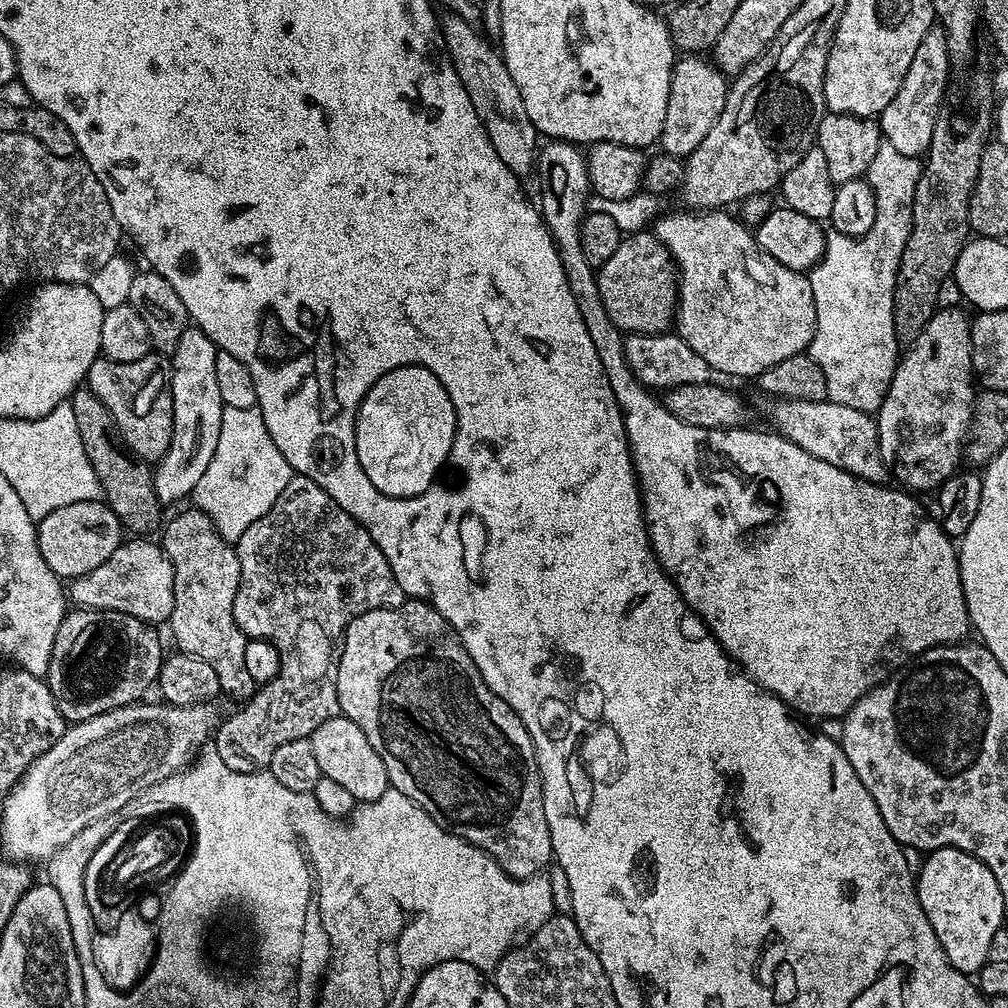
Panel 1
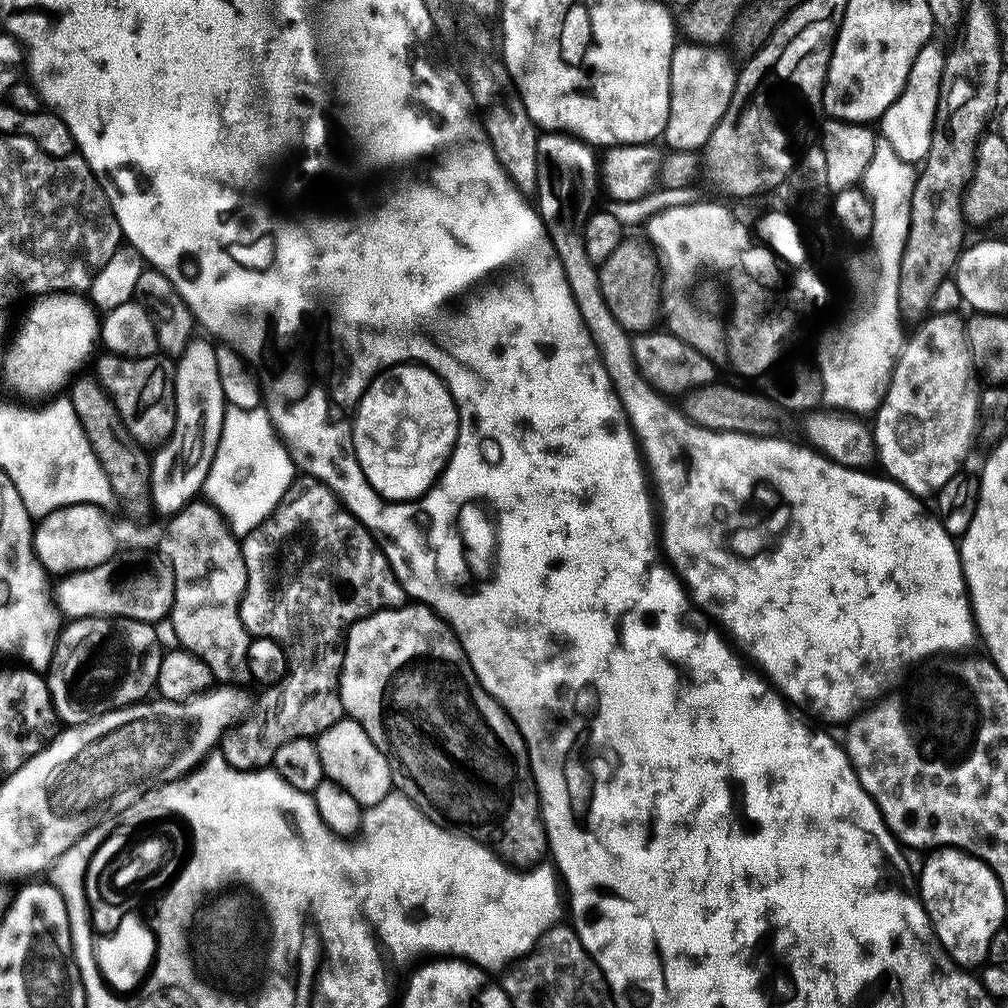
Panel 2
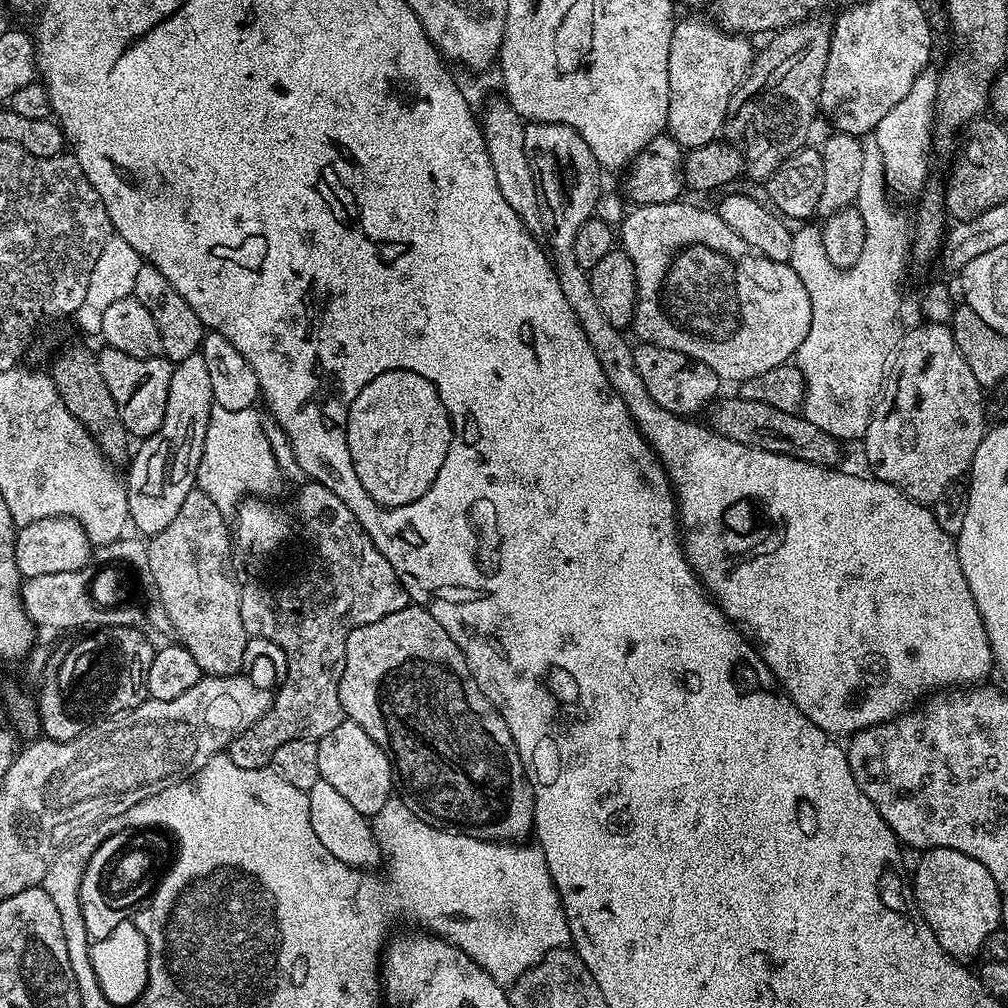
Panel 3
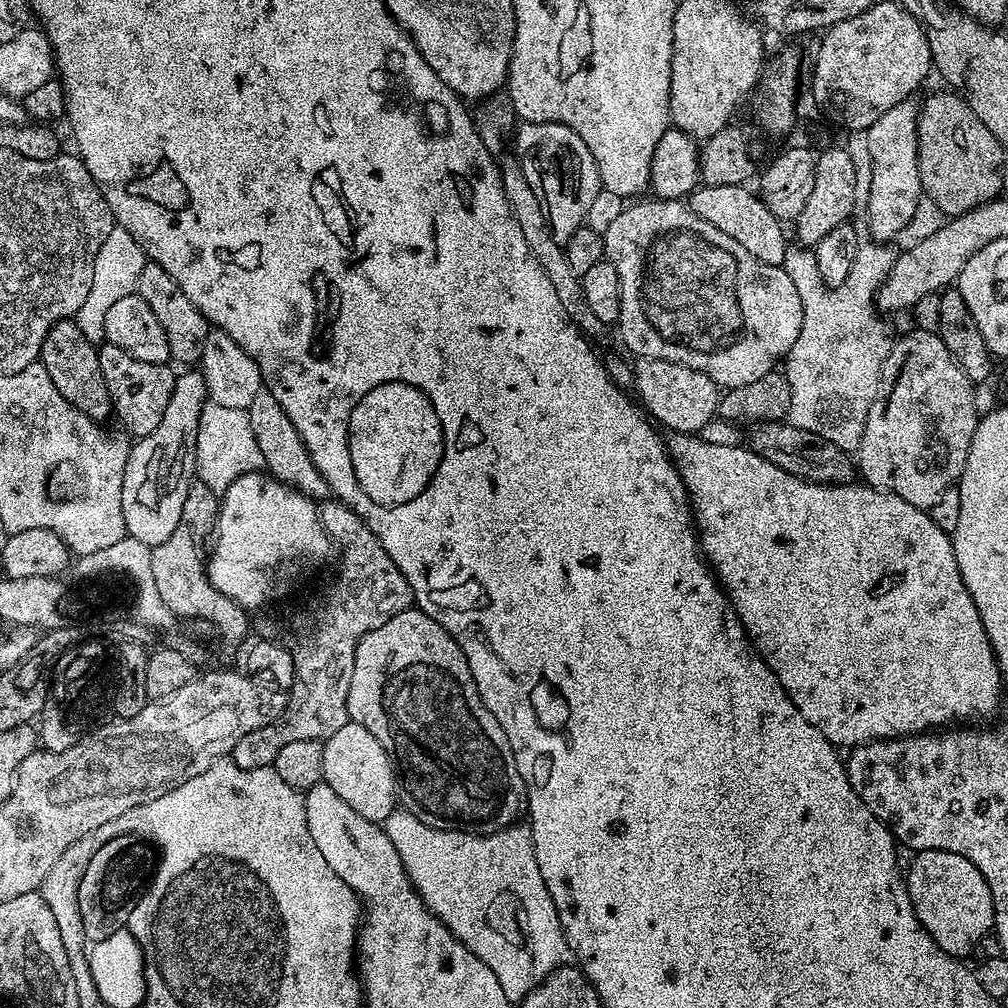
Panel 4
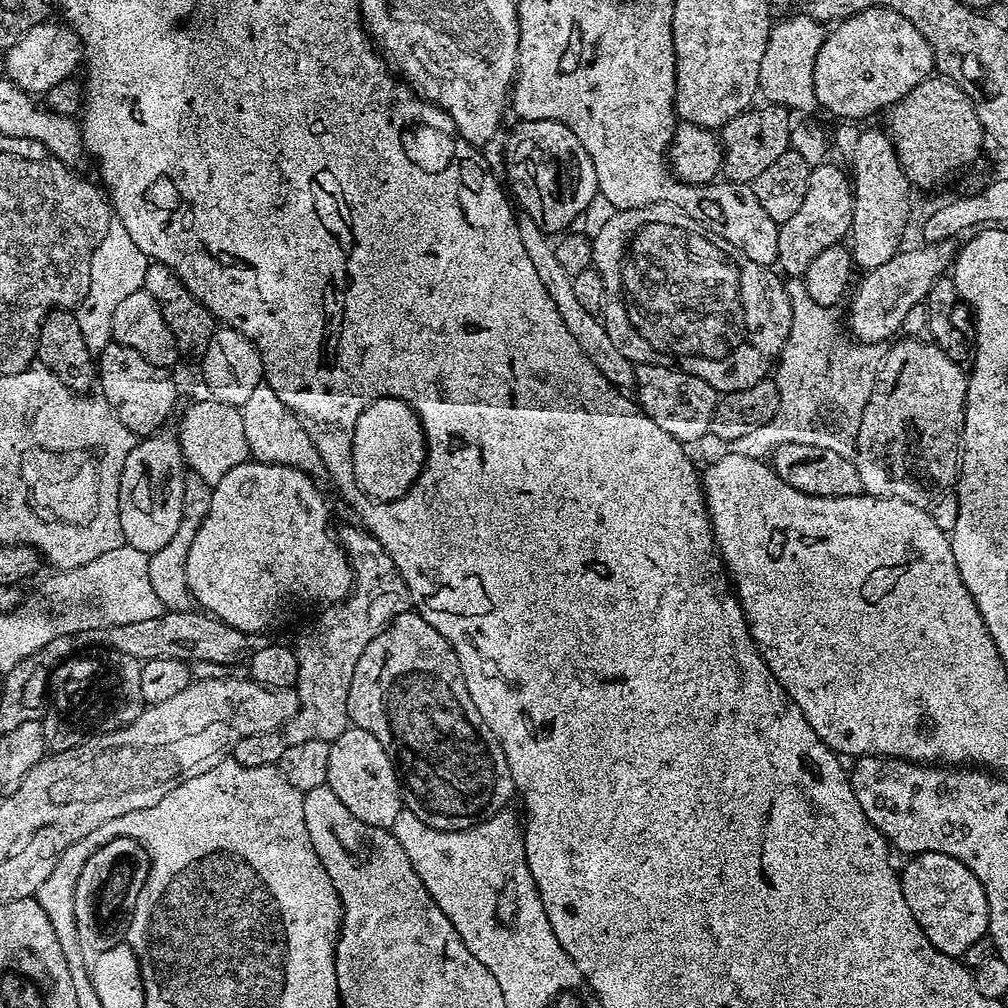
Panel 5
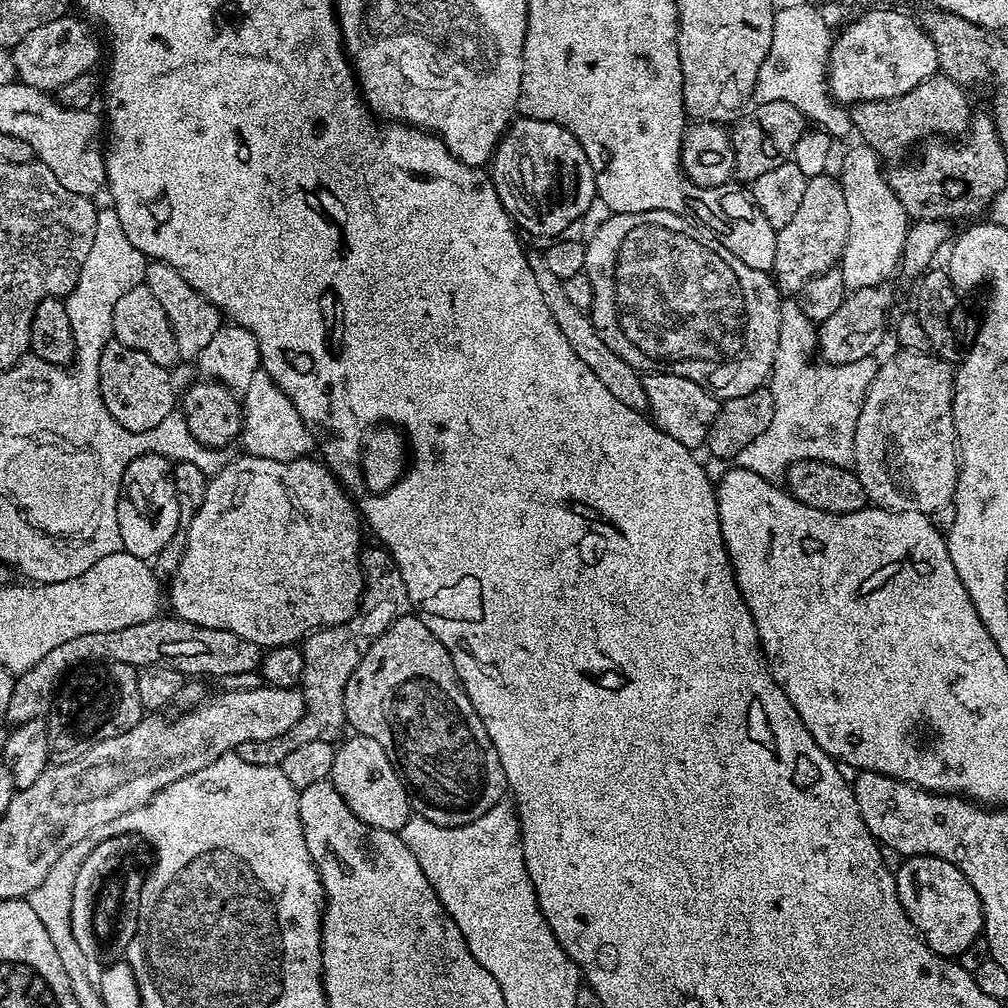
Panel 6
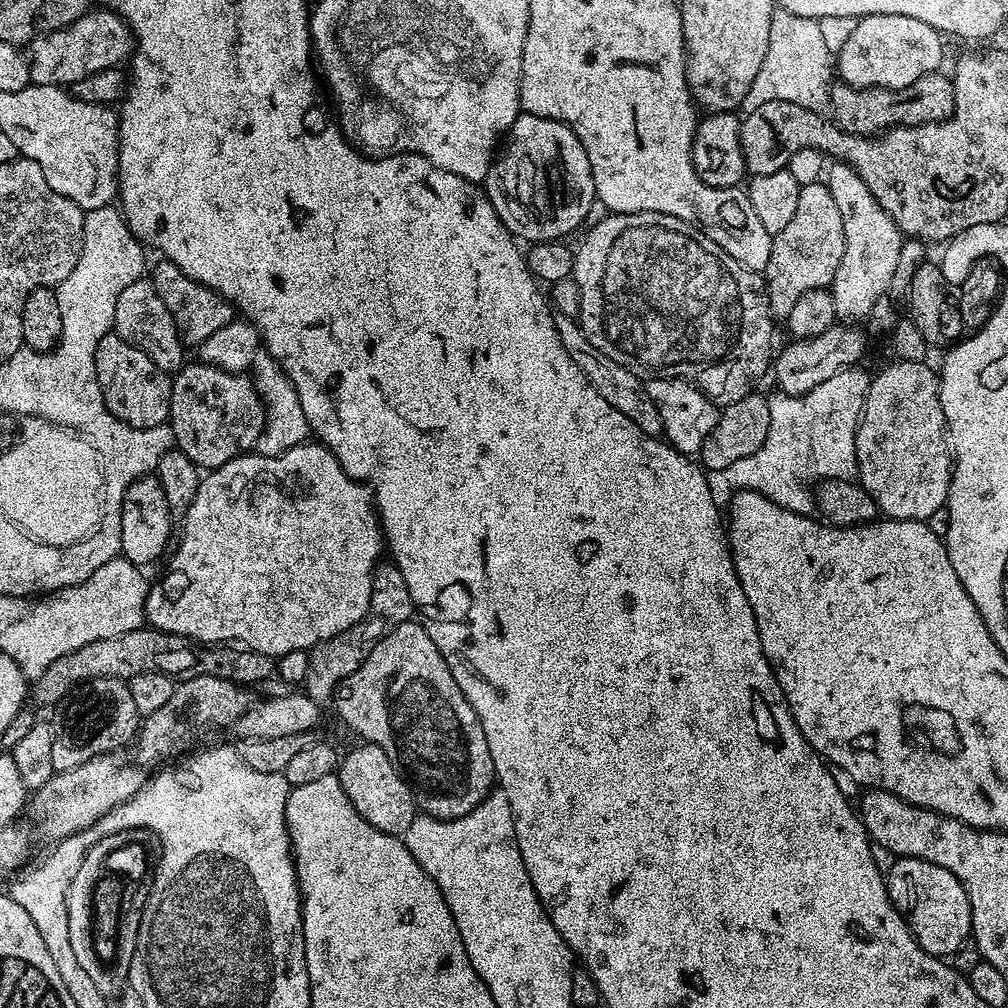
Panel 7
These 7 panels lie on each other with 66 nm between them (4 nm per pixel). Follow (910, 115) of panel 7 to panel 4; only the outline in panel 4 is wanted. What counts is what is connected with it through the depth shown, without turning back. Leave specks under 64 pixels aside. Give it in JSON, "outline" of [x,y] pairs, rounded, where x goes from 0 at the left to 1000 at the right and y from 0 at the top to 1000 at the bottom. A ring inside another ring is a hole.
{"outline":[[[937,89],[940,91],[929,91],[926,95],[921,95],[911,107],[911,118],[909,120],[909,128],[911,129],[911,145],[913,146],[913,156],[911,157],[911,173],[913,174],[913,188],[918,195],[921,194],[934,206],[938,211],[938,215],[943,216],[945,214],[953,214],[958,212],[962,208],[972,206],[976,202],[983,202],[985,198],[989,197],[993,193],[992,186],[996,183],[996,175],[992,172],[992,166],[996,163],[996,151],[998,151],[997,144],[993,143],[989,139],[987,133],[974,125],[974,121],[970,117],[970,113],[966,113],[966,109],[960,104],[959,98],[955,94],[949,93],[944,89]]]}

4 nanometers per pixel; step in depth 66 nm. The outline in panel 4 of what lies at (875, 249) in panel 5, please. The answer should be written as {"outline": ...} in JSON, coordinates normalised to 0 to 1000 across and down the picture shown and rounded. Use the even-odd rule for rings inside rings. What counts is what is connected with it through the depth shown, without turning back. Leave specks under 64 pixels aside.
{"outline":[[[908,98],[896,99],[891,105],[879,109],[867,125],[859,130],[863,141],[865,158],[865,176],[861,198],[861,226],[865,229],[864,237],[869,240],[885,240],[889,233],[909,214],[909,205],[915,199],[913,174],[911,173],[911,103]]]}

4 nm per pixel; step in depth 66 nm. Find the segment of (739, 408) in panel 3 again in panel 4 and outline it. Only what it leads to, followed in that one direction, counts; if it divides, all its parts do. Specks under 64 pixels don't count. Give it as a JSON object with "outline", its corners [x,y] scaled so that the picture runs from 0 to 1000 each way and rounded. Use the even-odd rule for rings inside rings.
{"outline":[[[763,417],[749,422],[750,425],[743,431],[741,439],[746,447],[751,448],[756,454],[768,458],[776,466],[789,472],[803,476],[805,480],[844,480],[847,476],[847,456],[842,449],[816,431],[790,425],[787,421],[773,417]]]}

